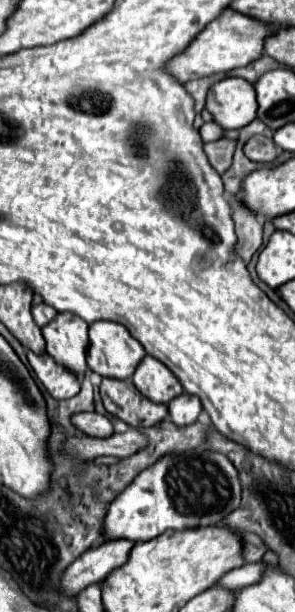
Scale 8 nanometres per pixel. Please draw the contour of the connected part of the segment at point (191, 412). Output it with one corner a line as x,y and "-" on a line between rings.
184,392
168,404
168,410
170,410
170,418
176,426
188,426
188,424
194,424
198,420
202,406
200,406
200,400
196,396

